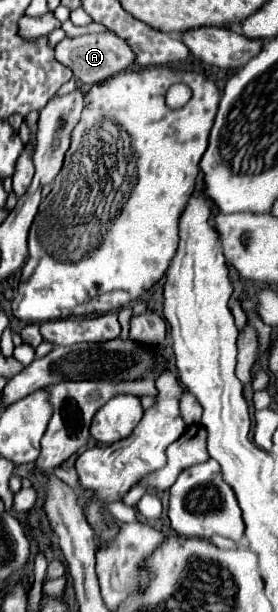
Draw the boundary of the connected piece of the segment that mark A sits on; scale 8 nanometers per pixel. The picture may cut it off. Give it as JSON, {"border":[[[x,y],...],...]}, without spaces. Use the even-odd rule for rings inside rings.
{"border":[[[104,32],[104,34],[88,34],[80,38],[64,38],[56,48],[56,60],[68,66],[74,72],[74,78],[86,86],[98,84],[134,64],[134,50],[122,42],[114,32]]]}

